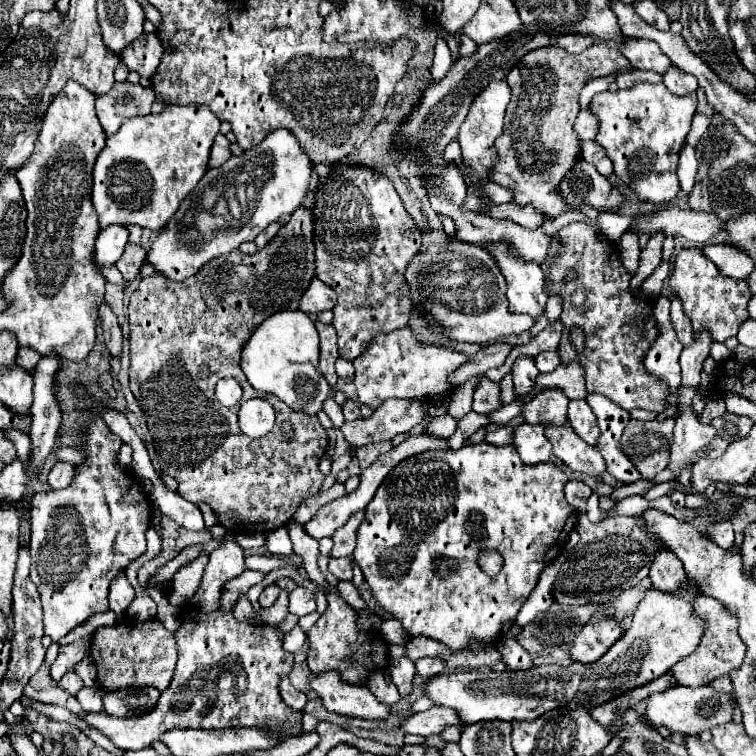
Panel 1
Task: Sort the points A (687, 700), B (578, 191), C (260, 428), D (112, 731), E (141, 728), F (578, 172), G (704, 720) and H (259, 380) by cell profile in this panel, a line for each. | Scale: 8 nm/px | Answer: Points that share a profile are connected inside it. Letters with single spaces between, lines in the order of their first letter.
A G
B F
C
D E
H

